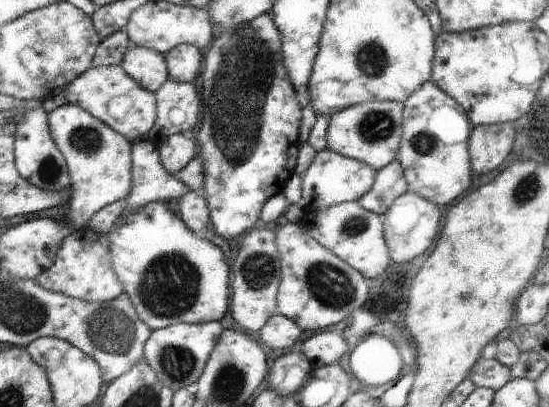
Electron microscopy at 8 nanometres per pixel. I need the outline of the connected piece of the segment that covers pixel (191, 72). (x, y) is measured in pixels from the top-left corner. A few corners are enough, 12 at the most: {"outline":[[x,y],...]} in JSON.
{"outline":[[178,45],[166,57],[172,79],[196,81],[202,51]]}

